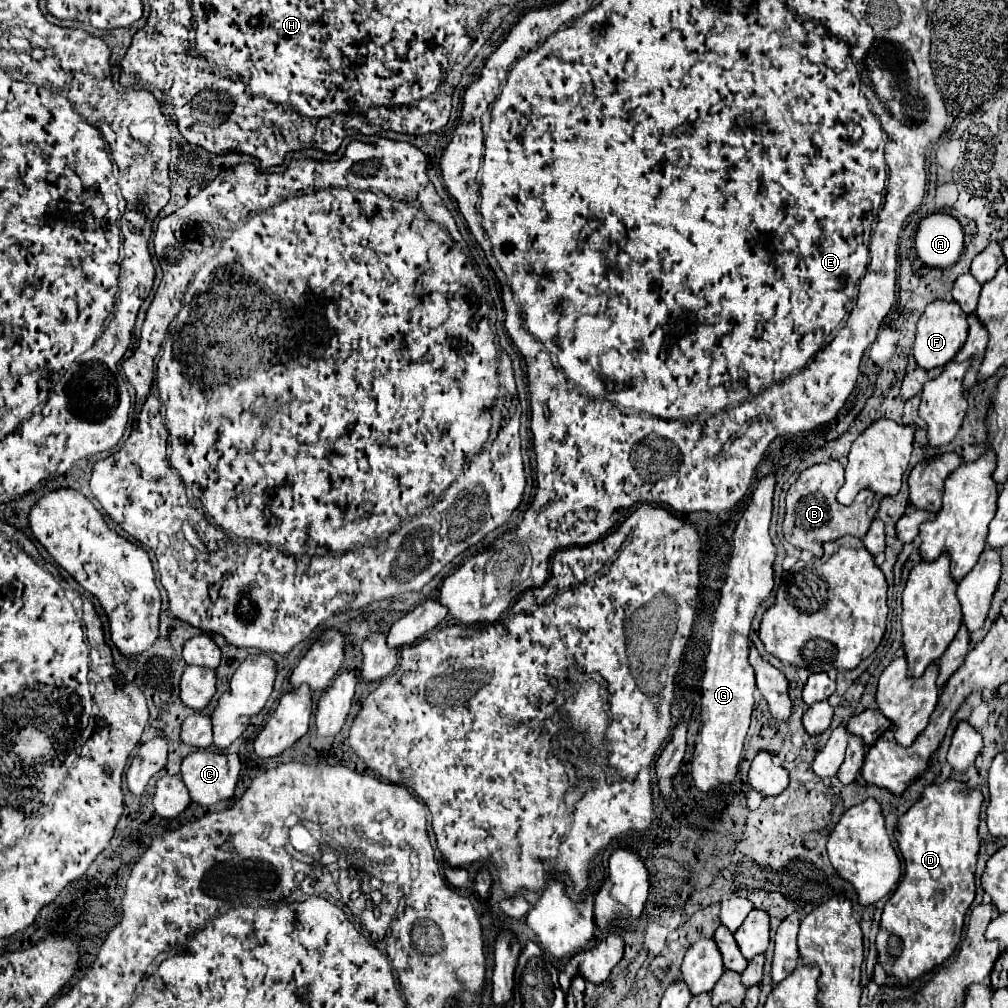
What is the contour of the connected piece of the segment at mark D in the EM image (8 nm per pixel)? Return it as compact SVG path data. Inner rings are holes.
M954 779L944 781L942 785L930 785L924 789L922 799L898 819L894 831L900 853L904 857L904 879L900 881L894 895L884 905L880 929L876 935L878 961L890 977L898 979L898 987L912 985L918 977L926 975L934 967L942 965L956 949L962 937L964 917L974 901L976 891L976 855L980 849L978 825L980 825L980 807L983 795L979 790L969 789Z

